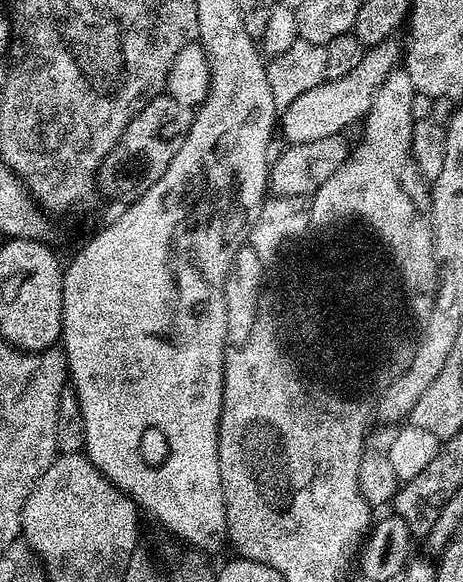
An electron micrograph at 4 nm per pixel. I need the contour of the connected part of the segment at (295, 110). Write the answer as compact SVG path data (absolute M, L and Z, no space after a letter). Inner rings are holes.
M389 39L365 48L362 63L354 67L354 71L342 75L342 79L329 81L325 79L320 85L312 87L298 96L294 103L283 109L278 121L278 129L284 132L288 145L312 143L314 139L324 139L335 133L348 131L352 124L363 122L370 111L370 103L374 103L374 95L378 87L386 81L386 75L393 73L402 61L402 45L399 40Z

